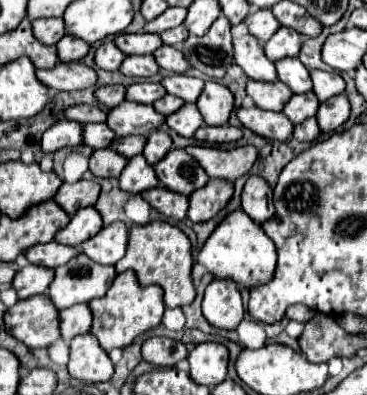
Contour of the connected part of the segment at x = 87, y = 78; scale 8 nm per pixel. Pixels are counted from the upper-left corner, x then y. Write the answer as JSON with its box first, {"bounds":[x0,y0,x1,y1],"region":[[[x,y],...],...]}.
{"bounds":[38,62,98,90],"region":[[[58,62],[58,66],[50,70],[38,70],[38,78],[42,78],[42,82],[54,90],[84,90],[94,86],[98,80],[96,70],[80,62]]]}

